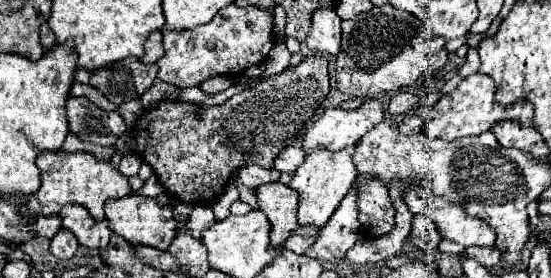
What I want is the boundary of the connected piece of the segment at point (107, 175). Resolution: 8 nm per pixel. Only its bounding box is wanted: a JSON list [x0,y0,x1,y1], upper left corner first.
[36,152,130,220]

